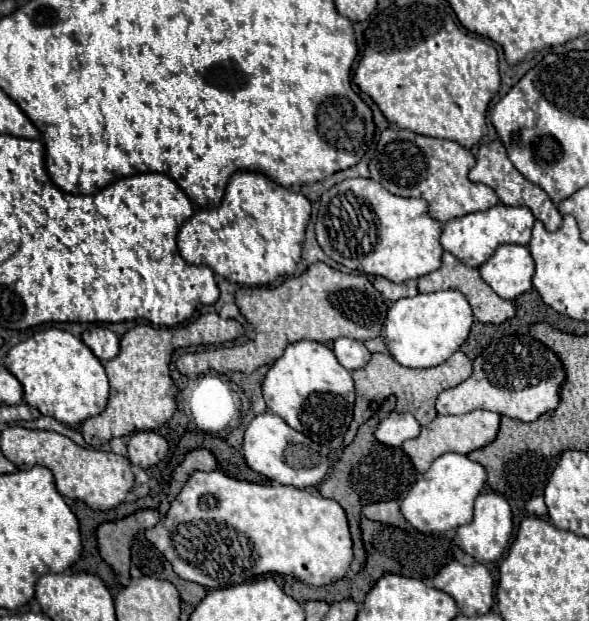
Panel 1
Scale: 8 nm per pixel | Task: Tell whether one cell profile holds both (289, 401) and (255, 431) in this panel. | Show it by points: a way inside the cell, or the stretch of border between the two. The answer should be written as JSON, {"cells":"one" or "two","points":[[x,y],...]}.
{"cells":"two","points":[[267,411],[280,416],[288,426],[307,435],[308,438],[311,438],[321,448]]}

